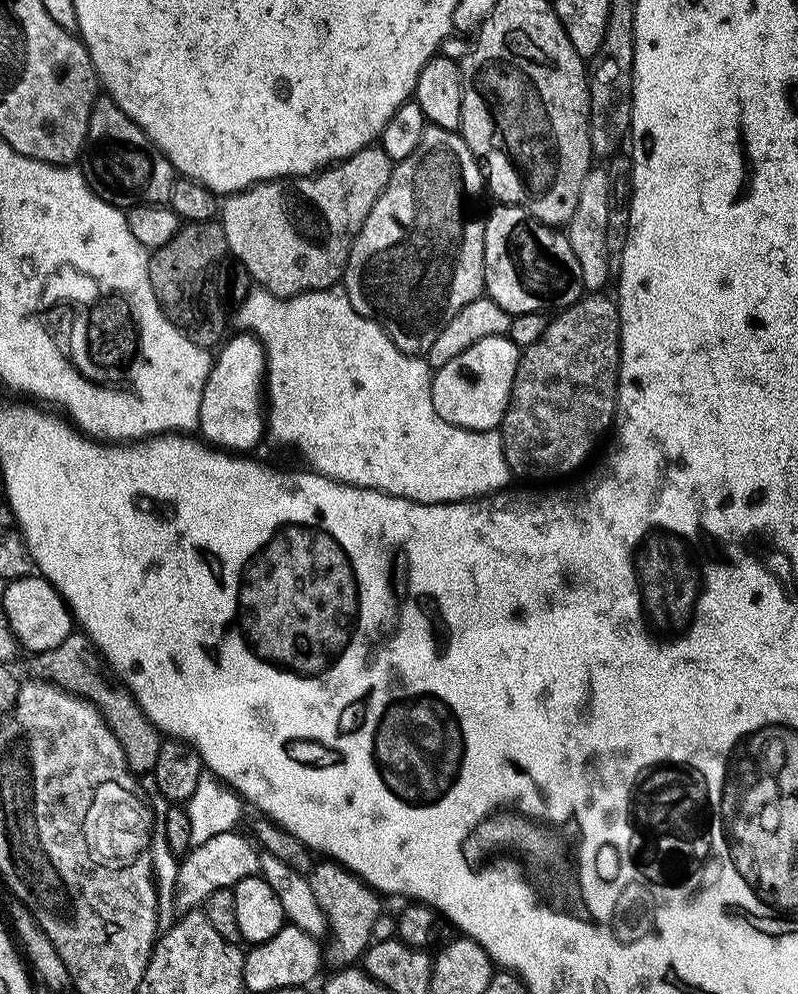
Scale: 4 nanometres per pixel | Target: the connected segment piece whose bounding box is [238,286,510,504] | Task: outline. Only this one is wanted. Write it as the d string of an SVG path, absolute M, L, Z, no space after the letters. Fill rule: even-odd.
M256 286L251 289L248 297L238 306L240 324L245 333L256 336L264 348L266 361L266 432L273 436L280 444L293 448L304 455L309 469L319 472L321 476L328 476L350 486L369 488L384 492L387 496L397 496L403 500L416 500L420 504L453 504L459 500L479 500L493 492L499 492L509 487L510 473L504 443L499 431L470 432L467 428L459 428L442 418L438 418L438 410L434 410L432 397L433 369L427 359L419 356L408 356L398 346L394 346L391 338L382 331L373 320L368 320L350 306L350 298L343 287L333 286L323 288L317 292L303 292L298 296L275 296L264 288Z

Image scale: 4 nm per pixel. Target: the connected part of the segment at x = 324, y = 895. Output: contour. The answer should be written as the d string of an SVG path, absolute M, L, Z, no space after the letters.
M327 858L313 863L312 871L307 873L314 898L328 919L328 932L332 941L326 944L326 960L332 966L352 966L363 957L369 944L373 943L372 931L380 920L381 893L369 886L366 881L355 876L351 870Z

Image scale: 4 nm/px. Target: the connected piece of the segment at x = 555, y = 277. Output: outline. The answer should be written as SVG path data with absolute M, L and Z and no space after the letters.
M500 204L487 213L484 221L484 292L513 317L569 308L585 295L586 289L582 282L582 266L578 266L567 235L559 227L534 219L524 208Z

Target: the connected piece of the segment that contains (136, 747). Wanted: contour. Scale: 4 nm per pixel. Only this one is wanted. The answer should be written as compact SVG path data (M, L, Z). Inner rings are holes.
M73 631L72 635L66 638L66 642L62 642L62 646L54 646L54 650L35 653L31 660L31 675L35 679L48 680L75 696L89 700L104 715L104 720L110 726L114 738L118 738L126 754L132 772L151 773L153 766L158 762L162 733L159 728L152 725L150 718L140 709L140 703L132 697L131 692L120 683L119 679L110 675L104 653L97 648L90 637L85 636L83 631Z

